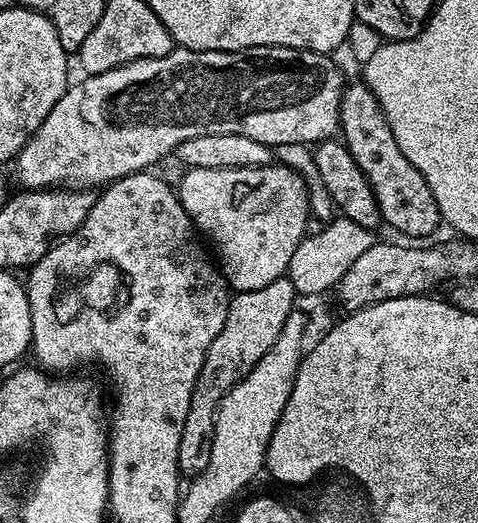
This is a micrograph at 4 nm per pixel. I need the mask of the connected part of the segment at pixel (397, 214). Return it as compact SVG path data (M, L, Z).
M362 81L344 85L339 109L339 124L341 141L347 151L357 160L357 168L365 172L373 194L377 196L379 217L388 222L399 234L404 234L407 240L426 240L439 226L441 219L435 193L425 184L425 176L417 172L409 160L397 148L393 140L393 132L385 120L385 112L381 112L381 104L377 96Z

